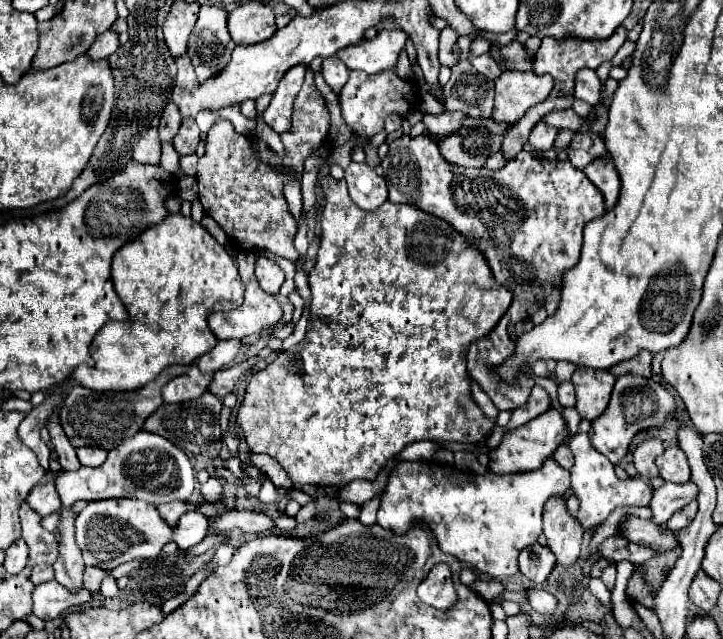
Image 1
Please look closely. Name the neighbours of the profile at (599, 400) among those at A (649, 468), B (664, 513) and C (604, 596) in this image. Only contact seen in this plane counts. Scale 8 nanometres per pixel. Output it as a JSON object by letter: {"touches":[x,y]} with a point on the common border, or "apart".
{"A":"apart","B":"apart","C":"apart"}

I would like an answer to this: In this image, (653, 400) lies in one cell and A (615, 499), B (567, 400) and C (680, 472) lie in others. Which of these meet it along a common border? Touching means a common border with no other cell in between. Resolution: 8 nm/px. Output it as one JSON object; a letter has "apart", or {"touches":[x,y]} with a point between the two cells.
{"A":{"touches":[598,451]},"B":"apart","C":"apart"}

